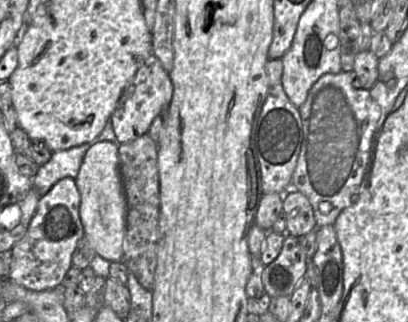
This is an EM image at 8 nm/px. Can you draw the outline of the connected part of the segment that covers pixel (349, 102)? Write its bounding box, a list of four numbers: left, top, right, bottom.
[292,71,381,227]

